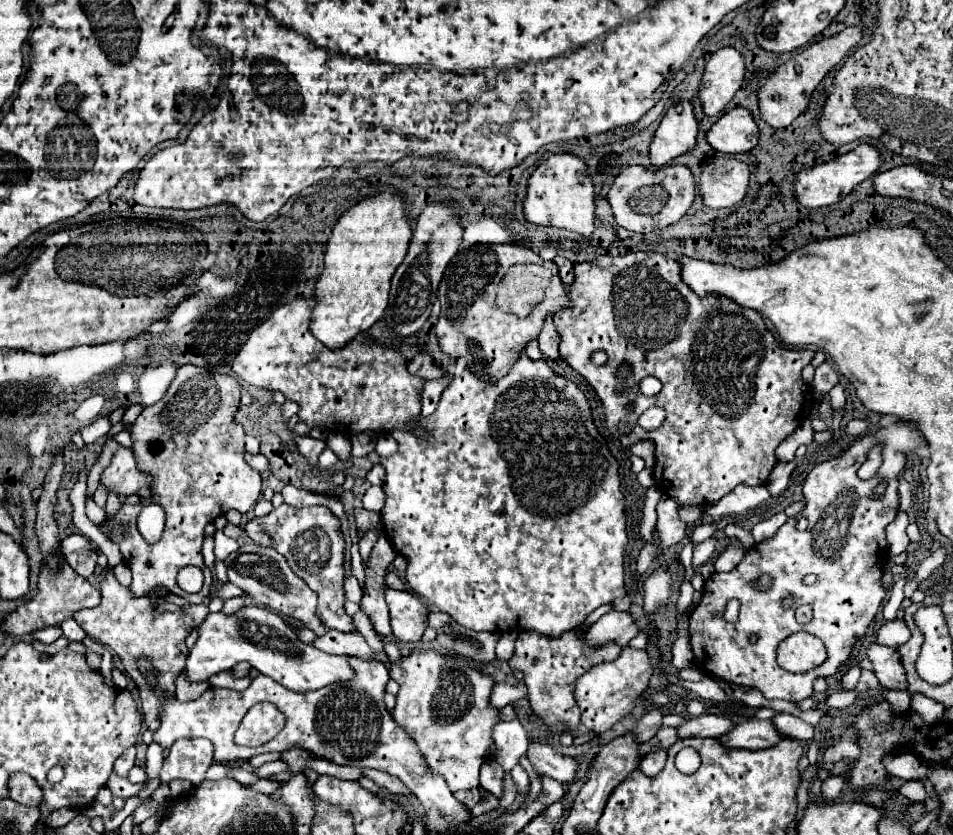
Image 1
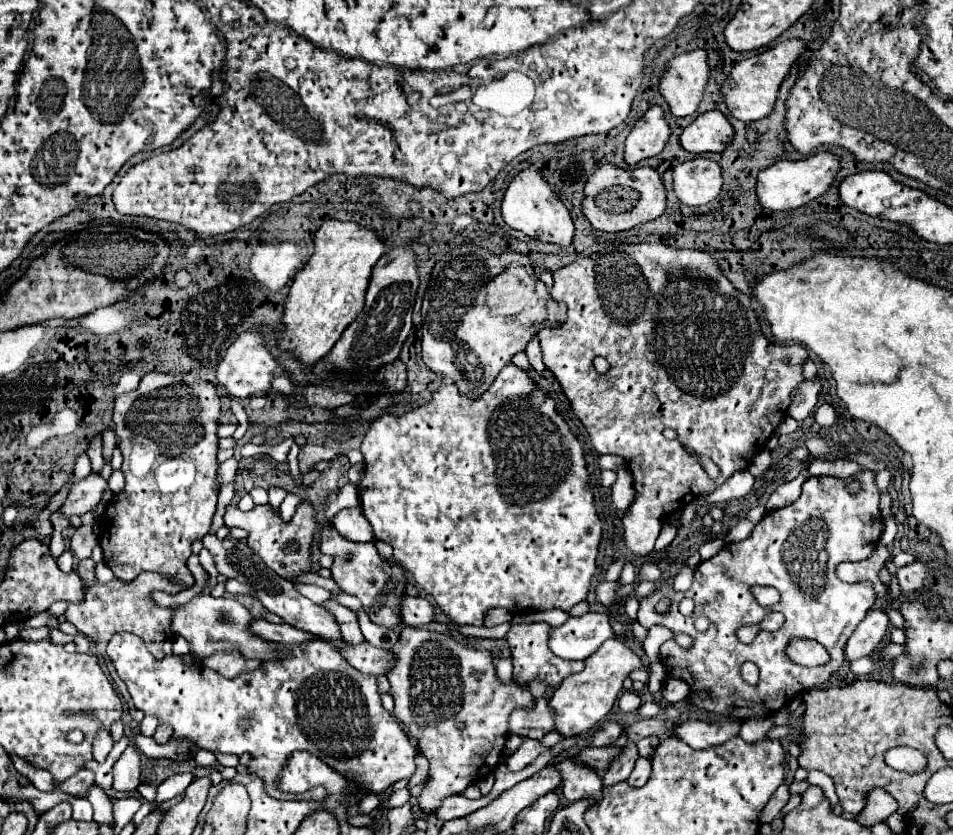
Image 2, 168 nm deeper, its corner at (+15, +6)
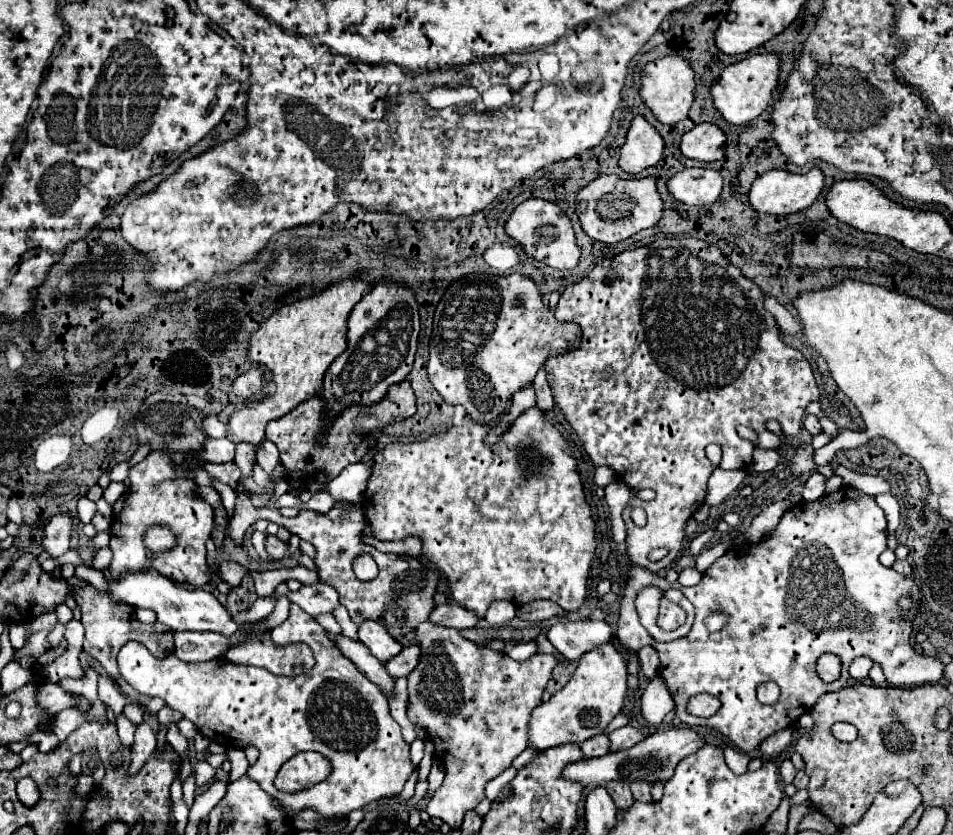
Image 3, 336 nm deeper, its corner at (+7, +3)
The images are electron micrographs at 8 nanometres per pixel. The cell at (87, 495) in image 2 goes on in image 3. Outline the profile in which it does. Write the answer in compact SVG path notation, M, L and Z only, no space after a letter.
M57 514L45 524L41 546L49 554L49 558L57 558L69 550L71 526L73 526L71 514Z

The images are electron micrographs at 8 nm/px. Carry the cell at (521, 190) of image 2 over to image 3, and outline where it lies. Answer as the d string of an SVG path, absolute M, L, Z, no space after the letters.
M531 198L531 200L519 204L513 210L513 214L509 216L509 220L505 224L505 232L525 250L525 254L529 258L545 262L547 266L551 266L555 270L573 270L579 264L581 252L579 252L579 246L575 244L573 226L571 226L569 218L565 216L565 212L553 202Z

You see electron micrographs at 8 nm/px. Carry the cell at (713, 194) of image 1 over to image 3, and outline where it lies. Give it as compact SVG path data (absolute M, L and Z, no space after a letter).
M709 168L681 170L673 174L667 182L667 190L675 200L695 206L713 204L721 194L721 186L723 186L721 174Z

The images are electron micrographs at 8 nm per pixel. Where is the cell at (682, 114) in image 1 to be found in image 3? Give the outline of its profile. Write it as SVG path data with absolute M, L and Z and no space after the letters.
M635 116L619 152L621 170L639 174L655 166L663 156L663 144L665 142L657 130L643 116Z

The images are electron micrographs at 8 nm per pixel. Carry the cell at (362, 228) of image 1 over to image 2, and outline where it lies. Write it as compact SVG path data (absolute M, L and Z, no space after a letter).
M325 219L315 235L313 245L315 253L311 255L309 263L295 275L289 297L285 301L285 313L283 313L285 329L279 341L281 349L293 351L305 365L313 365L319 359L323 359L331 351L331 347L339 341L347 325L363 311L371 269L377 263L377 259L385 253L385 243L379 239L375 229L363 227L357 221L341 221L341 219Z

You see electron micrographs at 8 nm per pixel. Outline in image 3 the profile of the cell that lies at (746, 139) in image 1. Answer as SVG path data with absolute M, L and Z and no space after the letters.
M697 124L681 138L681 154L699 162L715 162L723 158L725 134L715 124Z

